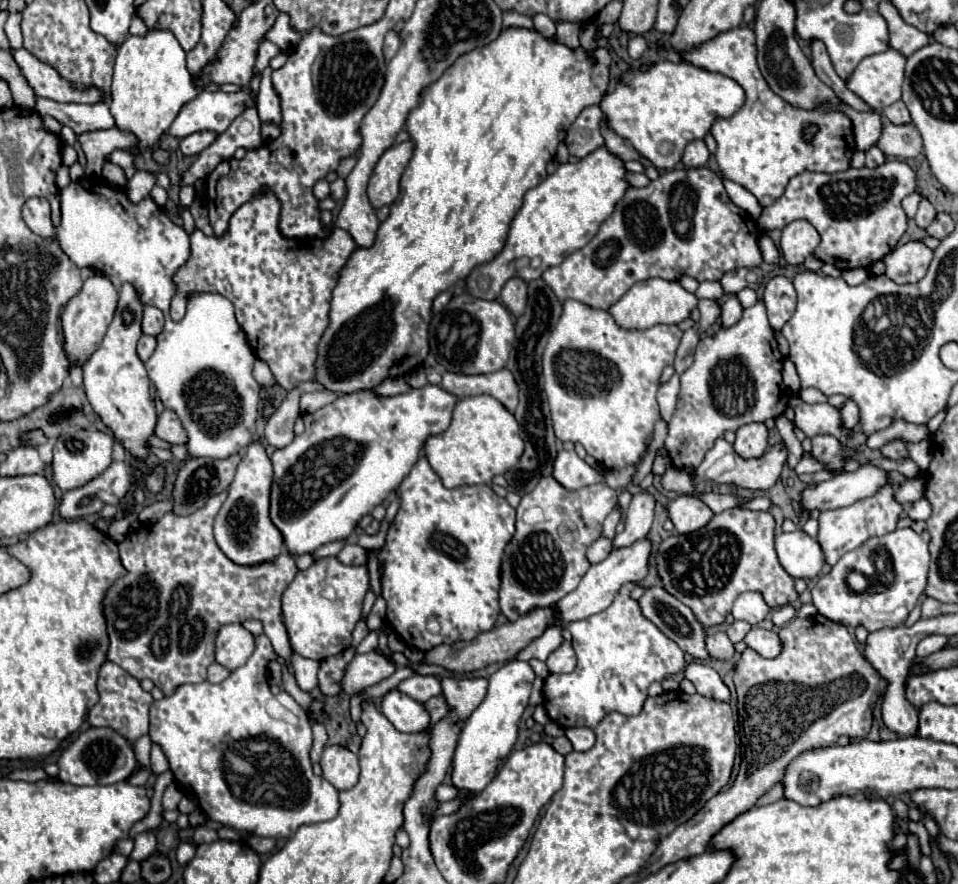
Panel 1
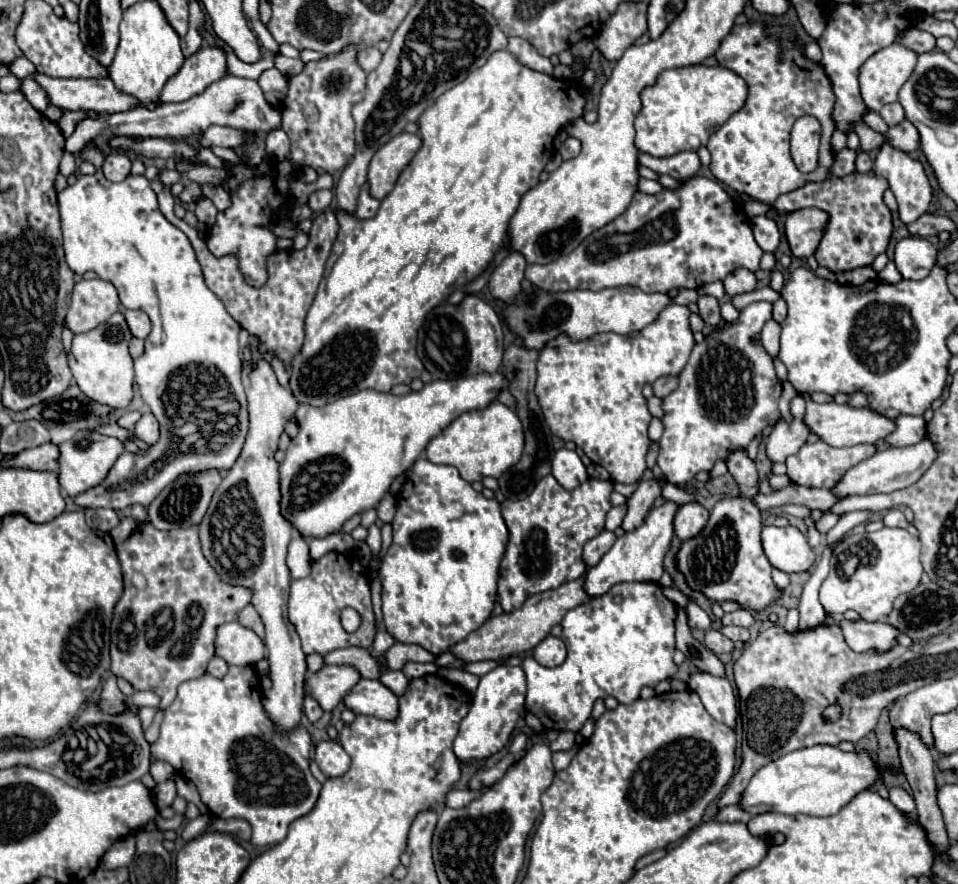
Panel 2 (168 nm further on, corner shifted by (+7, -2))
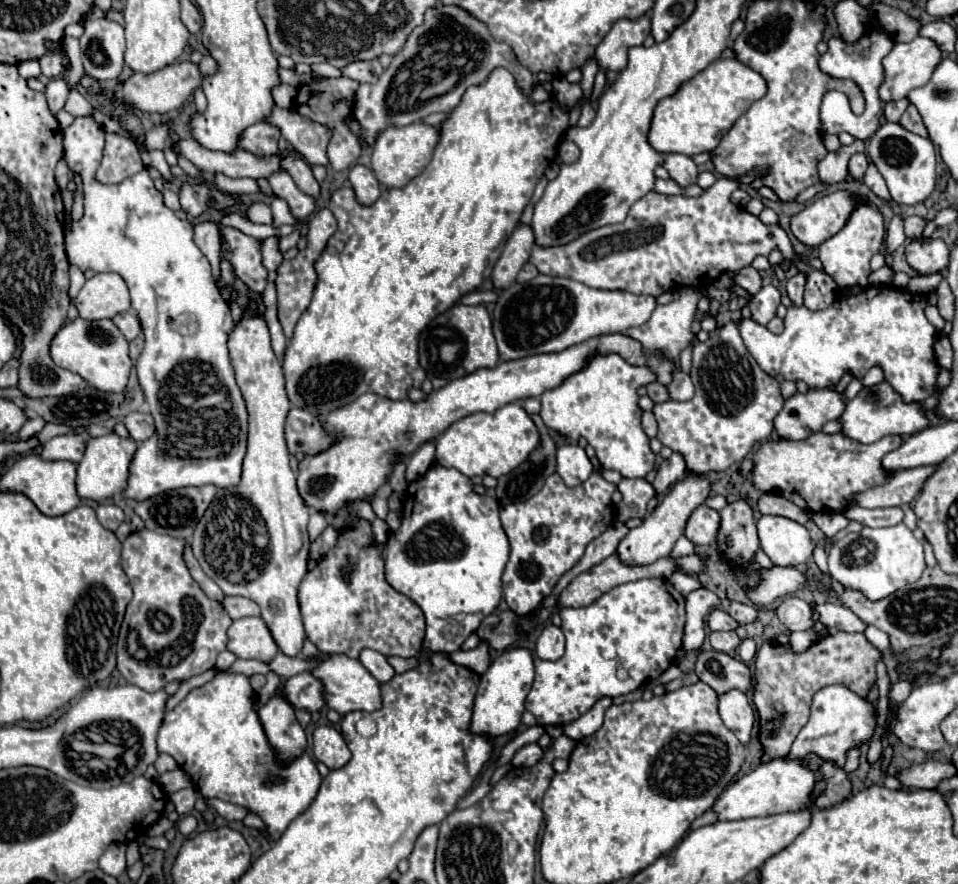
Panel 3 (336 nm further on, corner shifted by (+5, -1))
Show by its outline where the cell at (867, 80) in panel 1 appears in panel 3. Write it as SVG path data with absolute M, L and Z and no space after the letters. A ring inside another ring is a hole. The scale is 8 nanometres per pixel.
M916 36L912 42L896 42L890 54L884 56L882 66L884 66L884 80L880 84L880 100L882 102L892 102L906 98L906 94L918 86L924 86L930 80L930 74L934 72L934 66L942 60L942 52L934 42L928 38Z

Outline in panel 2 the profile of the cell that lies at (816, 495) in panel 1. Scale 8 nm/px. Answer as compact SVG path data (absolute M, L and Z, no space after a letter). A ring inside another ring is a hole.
M924 437L916 445L888 447L884 451L878 451L870 459L864 459L858 465L854 465L832 491L840 497L892 493L892 491L898 491L898 489L904 489L904 487L916 483L920 479L920 475L924 475L924 471L934 463L934 459L936 459L936 447L932 447L932 441L928 437Z

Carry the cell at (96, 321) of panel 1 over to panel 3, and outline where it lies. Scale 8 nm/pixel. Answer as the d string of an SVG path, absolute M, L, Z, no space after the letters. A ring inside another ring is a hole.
M106 272L86 280L82 290L74 298L74 304L82 320L94 322L126 312L130 308L130 296L126 282L118 274Z

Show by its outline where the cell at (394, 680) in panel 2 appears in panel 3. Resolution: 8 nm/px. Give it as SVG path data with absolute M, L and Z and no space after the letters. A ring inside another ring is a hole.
M362 650L360 662L362 662L362 666L364 666L378 682L382 682L382 684L390 682L390 680L396 676L396 672L394 672L394 668L388 664L386 656L380 654L380 652L376 652L376 650Z

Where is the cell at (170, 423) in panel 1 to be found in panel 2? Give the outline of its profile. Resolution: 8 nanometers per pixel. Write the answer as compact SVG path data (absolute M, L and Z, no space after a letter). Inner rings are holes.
M146 413L140 417L140 421L134 425L134 433L140 441L148 443L148 445L154 445L160 437L160 431L158 431L158 421L152 413Z

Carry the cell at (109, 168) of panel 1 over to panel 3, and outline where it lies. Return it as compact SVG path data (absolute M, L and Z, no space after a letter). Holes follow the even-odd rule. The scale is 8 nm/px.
M106 134L106 148L96 178L104 184L118 184L142 170L142 158L136 144L120 134Z

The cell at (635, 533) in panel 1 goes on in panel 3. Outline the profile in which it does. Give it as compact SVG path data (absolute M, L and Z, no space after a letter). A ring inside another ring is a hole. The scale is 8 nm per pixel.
M672 454L668 460L664 460L656 472L656 478L652 482L656 494L664 494L670 490L672 484L676 484L686 474L686 464L682 462L680 454Z

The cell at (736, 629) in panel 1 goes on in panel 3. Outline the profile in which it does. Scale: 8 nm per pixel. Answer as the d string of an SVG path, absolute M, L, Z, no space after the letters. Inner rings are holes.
M732 602L728 614L730 614L738 624L742 624L742 626L754 622L756 616L758 616L758 612L756 612L754 606L746 606L746 604L740 604L740 602Z

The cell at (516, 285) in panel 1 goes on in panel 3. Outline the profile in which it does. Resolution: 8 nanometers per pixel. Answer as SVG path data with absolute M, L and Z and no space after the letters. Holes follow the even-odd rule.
M518 226L514 234L508 238L502 256L498 258L492 270L494 288L506 290L516 282L518 272L530 258L532 246L534 246L534 234L530 234L530 226Z

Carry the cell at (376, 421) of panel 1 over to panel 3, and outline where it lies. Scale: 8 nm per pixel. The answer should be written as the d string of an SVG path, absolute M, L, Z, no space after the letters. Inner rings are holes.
M610 334L590 338L562 352L526 356L520 360L500 362L496 368L476 370L468 376L448 382L440 390L432 390L420 402L362 394L338 410L316 416L324 432L332 438L332 444L318 454L304 454L298 464L298 492L306 506L324 512L326 516L336 516L340 510L360 500L370 502L388 482L388 476L392 474L394 462L398 462L398 458L404 460L424 442L432 442L450 424L458 422L458 418L474 412L494 412L504 404L518 402L528 396L540 396L544 390L558 386L570 374L578 372L586 364L588 356L610 352L622 354L622 358L626 358L630 364L648 364L658 374L658 382L670 384L670 362L662 362L662 358L646 358L642 356L638 342L626 338L624 334Z

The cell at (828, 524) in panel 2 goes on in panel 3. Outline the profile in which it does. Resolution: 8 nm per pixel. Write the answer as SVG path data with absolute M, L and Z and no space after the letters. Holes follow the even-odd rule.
M850 506L842 512L848 520L856 520L862 526L870 526L870 528L882 528L882 526L894 526L900 524L904 518L902 508L894 506L894 508L874 508L874 510L866 510L860 506Z

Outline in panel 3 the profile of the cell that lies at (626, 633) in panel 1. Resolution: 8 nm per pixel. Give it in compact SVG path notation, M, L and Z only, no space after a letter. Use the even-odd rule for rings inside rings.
M646 578L646 580L636 580L636 582L628 582L628 584L620 584L616 588L612 588L610 592L606 592L604 596L600 596L596 602L592 602L590 606L584 606L584 608L562 608L560 610L560 618L562 618L562 632L566 636L566 652L560 660L556 662L546 662L546 660L540 660L538 656L534 656L534 666L536 666L536 678L534 678L534 684L532 684L532 690L528 692L526 696L526 710L532 712L538 720L540 726L564 726L568 722L574 722L578 720L582 714L586 714L592 704L602 698L602 696L610 696L610 698L616 698L616 696L624 696L628 692L634 692L638 686L642 686L644 682L650 682L650 680L656 680L660 678L660 674L674 662L674 656L676 652L680 650L682 646L682 632L684 632L684 596L670 584L670 580L666 578ZM618 670L624 670L626 676L620 678L620 672Z

